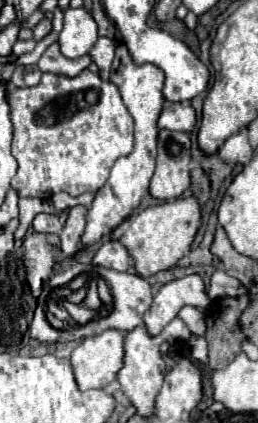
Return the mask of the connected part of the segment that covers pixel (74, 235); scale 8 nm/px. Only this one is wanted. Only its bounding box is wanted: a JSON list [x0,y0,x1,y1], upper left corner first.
[60,205,86,259]

